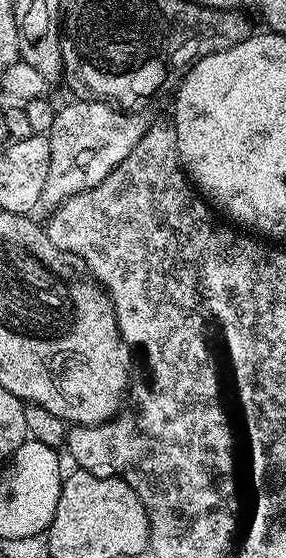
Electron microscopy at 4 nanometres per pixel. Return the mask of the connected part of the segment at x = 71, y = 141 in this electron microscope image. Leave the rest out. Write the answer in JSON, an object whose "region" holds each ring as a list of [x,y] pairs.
{"region":[[[89,100],[93,101],[73,101],[57,109],[55,123],[51,123],[51,131],[47,135],[51,167],[47,169],[47,183],[43,185],[42,206],[59,206],[66,197],[103,183],[103,179],[107,179],[107,175],[111,175],[127,155],[131,155],[135,143],[139,143],[145,134],[147,121],[143,118],[132,117],[129,114],[132,112],[122,111],[104,100]]]}

